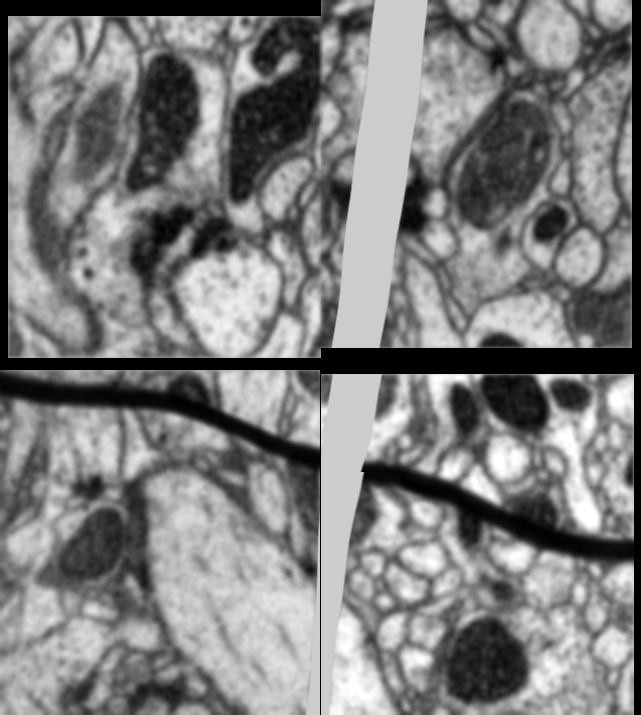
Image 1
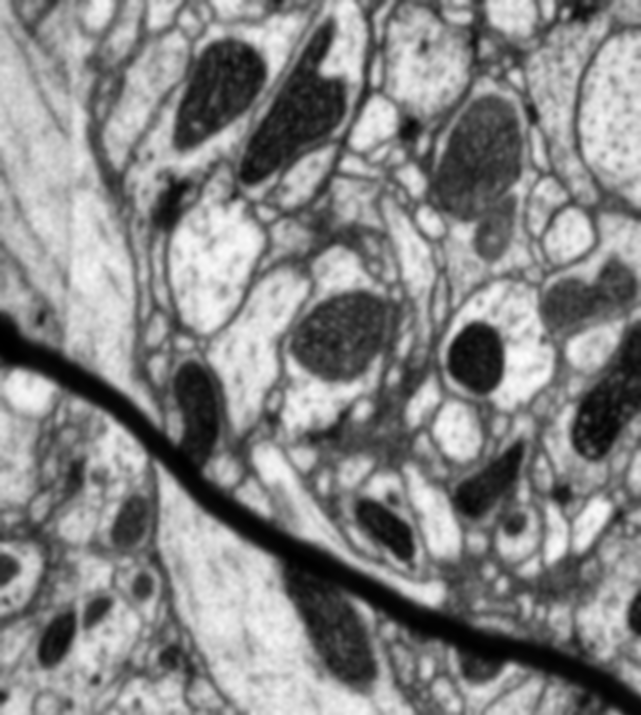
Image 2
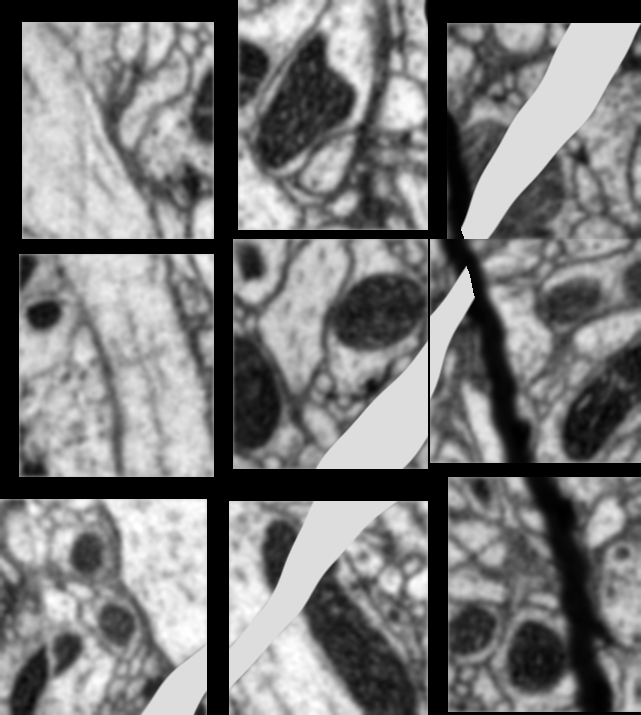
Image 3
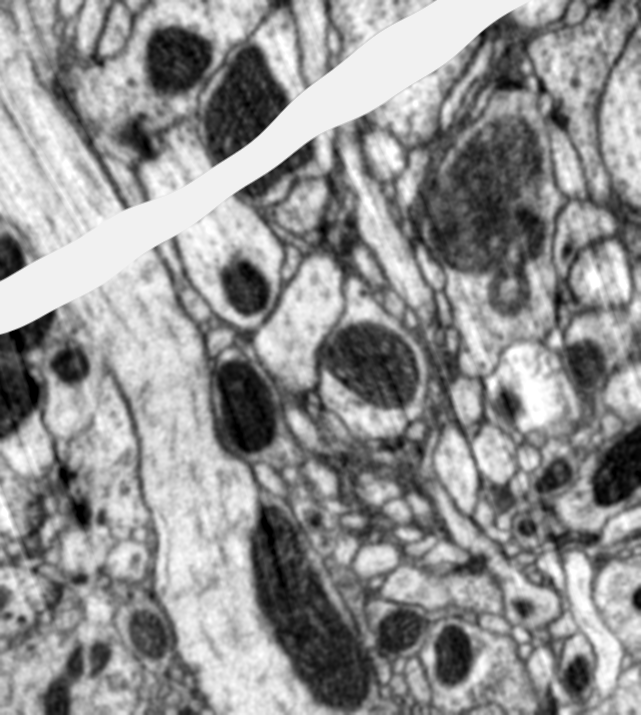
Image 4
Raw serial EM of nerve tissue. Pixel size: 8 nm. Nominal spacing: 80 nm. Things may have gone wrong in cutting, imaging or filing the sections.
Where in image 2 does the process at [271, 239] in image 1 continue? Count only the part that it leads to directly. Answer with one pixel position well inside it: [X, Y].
[289, 239]

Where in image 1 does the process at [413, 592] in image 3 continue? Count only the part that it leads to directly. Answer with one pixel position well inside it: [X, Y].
[428, 558]

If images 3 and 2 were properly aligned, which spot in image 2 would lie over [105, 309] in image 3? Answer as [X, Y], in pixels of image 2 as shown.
[92, 364]

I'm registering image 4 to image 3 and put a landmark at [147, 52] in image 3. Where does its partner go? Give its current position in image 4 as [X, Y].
[85, 10]

